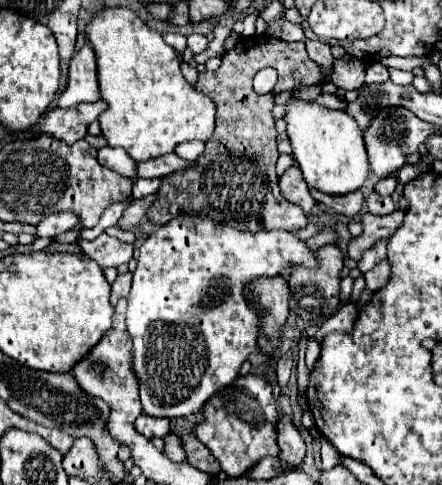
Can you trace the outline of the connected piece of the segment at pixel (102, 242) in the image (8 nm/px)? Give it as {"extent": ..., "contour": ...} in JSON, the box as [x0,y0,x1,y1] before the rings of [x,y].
{"extent":[77,233,133,269],"contour":[[[101,233],[95,241],[77,241],[85,255],[95,259],[103,269],[105,267],[119,267],[121,263],[129,263],[133,257],[133,245],[121,243],[119,239]]]}

